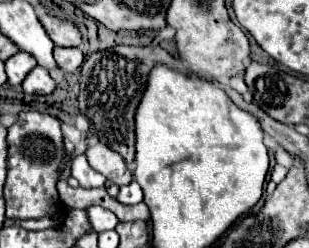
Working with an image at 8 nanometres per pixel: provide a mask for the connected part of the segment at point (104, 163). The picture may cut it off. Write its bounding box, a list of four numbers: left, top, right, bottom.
[87,143,133,185]

